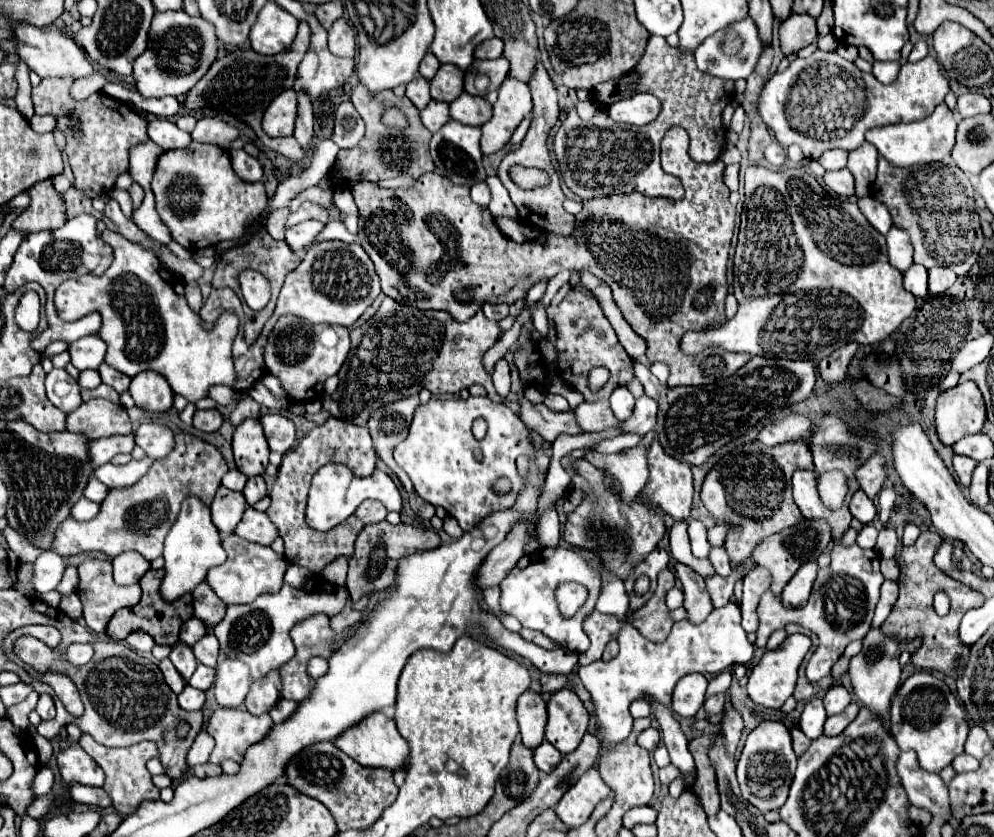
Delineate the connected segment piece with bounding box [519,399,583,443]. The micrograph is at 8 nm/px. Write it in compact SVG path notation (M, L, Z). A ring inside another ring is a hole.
M521 399L521 421L535 433L539 433L545 441L553 443L557 435L581 435L583 429L575 423L575 413L555 413L547 405L531 405L527 399Z

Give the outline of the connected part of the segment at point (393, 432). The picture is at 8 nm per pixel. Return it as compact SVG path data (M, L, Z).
M405 397L395 403L389 403L387 407L381 407L379 411L371 413L371 419L367 421L377 457L399 475L399 465L393 461L393 447L401 443L407 437L413 411L419 405L419 397Z

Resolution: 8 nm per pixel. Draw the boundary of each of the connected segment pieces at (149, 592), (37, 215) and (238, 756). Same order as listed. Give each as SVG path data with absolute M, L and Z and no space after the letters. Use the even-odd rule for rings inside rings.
M149 569L143 579L139 581L141 589L143 589L143 597L141 601L135 605L135 607L129 607L129 609L123 609L123 611L117 611L113 617L111 617L111 623L107 625L107 635L115 641L123 641L129 633L133 631L145 631L149 633L157 645L175 645L179 641L179 629L181 625L193 617L193 605L191 605L191 593L183 595L181 599L173 601L173 603L167 603L159 597L159 585L161 585L161 579L163 579L163 569L159 571L153 571Z
M49 179L43 183L35 183L35 187L29 189L29 195L31 205L13 221L13 229L27 235L43 229L51 231L63 227L65 203Z
M215 709L205 727L205 731L215 739L209 763L221 765L223 759L241 763L247 747L265 739L267 731L271 731L271 725L273 721L269 713L255 717L243 709Z

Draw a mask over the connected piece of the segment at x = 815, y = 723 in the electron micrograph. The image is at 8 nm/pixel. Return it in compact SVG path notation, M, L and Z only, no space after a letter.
M813 697L803 713L801 713L801 721L799 721L799 729L809 737L809 739L817 739L823 735L823 723L825 723L827 715L825 715L825 707L821 697Z

